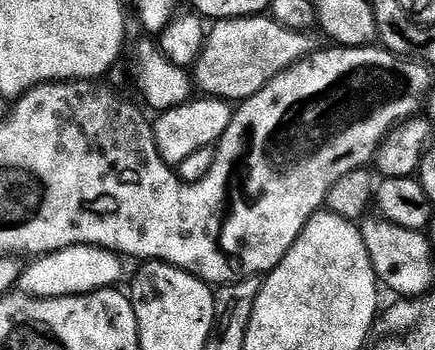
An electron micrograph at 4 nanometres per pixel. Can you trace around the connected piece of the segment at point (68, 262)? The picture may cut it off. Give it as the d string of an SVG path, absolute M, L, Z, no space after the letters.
M76 244L58 252L49 252L32 261L29 269L19 276L19 288L24 295L35 296L38 300L50 300L60 296L85 296L104 288L117 288L125 268L122 257L108 248L91 244Z

